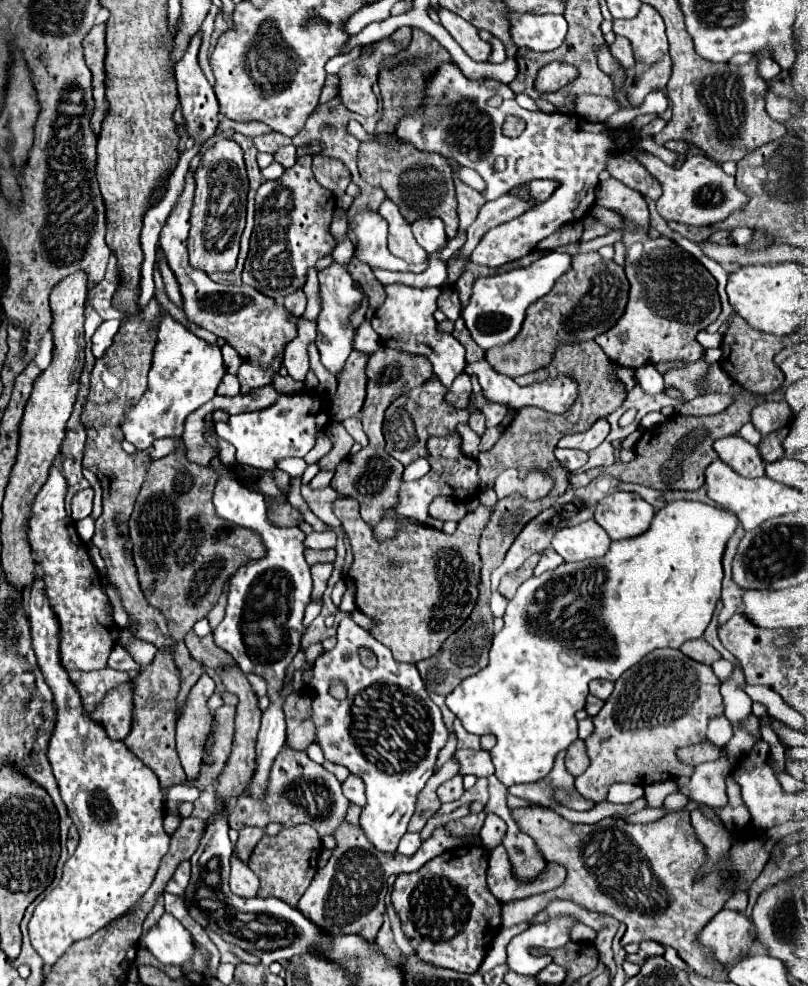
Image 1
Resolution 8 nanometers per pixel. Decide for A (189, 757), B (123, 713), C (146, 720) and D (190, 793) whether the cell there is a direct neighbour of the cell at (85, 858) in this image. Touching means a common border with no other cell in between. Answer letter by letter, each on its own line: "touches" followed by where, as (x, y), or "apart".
A: apart
B: touches (103, 729)
C: touches (145, 765)
D: touches (164, 801)

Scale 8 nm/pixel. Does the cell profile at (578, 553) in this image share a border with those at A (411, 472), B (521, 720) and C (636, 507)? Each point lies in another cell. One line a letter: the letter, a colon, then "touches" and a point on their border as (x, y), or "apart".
A: apart
B: touches (590, 558)
C: touches (603, 529)

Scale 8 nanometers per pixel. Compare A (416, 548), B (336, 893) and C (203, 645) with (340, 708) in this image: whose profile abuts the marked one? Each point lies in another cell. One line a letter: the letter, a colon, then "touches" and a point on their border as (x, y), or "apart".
A: touches (390, 650)
B: touches (373, 843)
C: apart

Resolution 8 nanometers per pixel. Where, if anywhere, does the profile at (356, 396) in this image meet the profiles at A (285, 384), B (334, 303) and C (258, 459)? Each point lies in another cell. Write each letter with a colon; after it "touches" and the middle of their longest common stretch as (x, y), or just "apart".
A: apart
B: touches (344, 363)
C: touches (328, 412)

